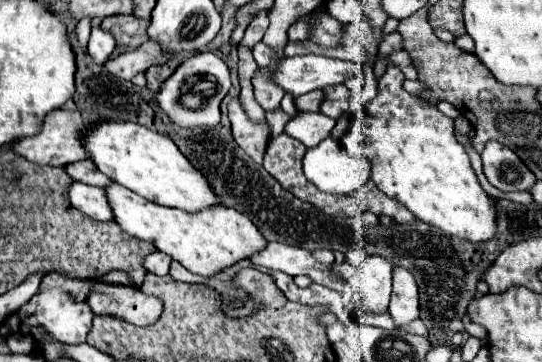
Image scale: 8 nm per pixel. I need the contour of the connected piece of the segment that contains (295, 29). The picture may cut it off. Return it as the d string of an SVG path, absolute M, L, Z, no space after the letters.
M306 19L294 23L294 25L288 29L288 37L290 37L290 41L308 39L308 23L306 23Z

